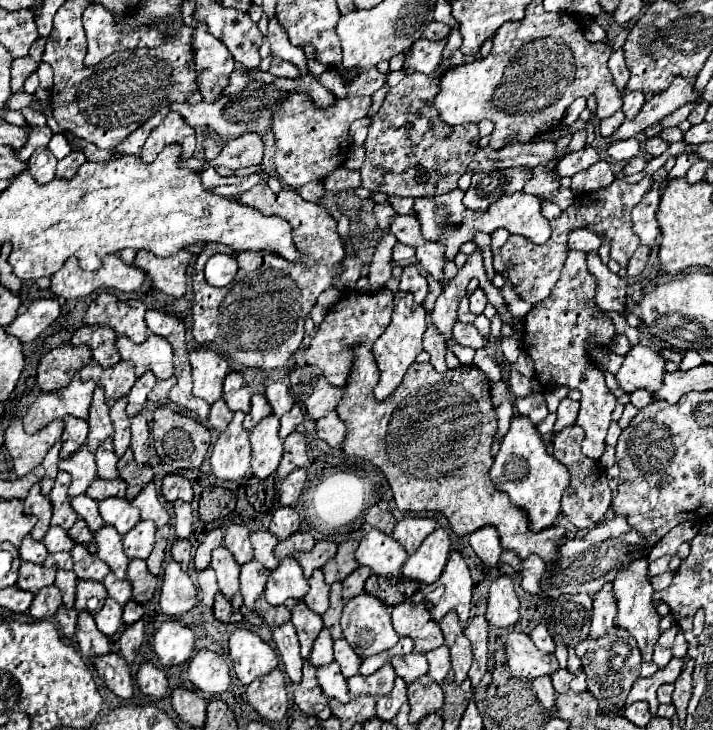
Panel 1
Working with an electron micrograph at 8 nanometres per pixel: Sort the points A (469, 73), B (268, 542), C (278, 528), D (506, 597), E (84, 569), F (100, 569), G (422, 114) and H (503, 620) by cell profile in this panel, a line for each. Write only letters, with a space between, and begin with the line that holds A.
A
B
C
D H
E F
G

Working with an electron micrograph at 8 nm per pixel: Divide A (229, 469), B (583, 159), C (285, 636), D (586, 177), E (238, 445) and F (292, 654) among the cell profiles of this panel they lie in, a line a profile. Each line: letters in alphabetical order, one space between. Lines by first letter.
A E
B
C F
D

